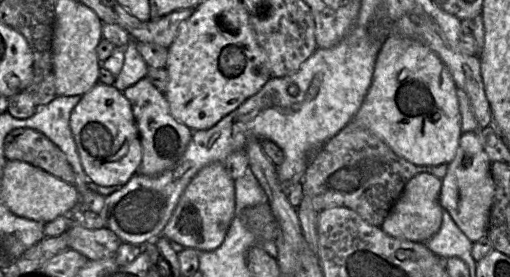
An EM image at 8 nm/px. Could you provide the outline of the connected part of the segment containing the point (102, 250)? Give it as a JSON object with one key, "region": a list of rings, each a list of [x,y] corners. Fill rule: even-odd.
{"region":[[[76,217],[66,232],[69,249],[79,252],[88,260],[113,258],[122,244],[119,237],[108,228],[88,229]]]}

